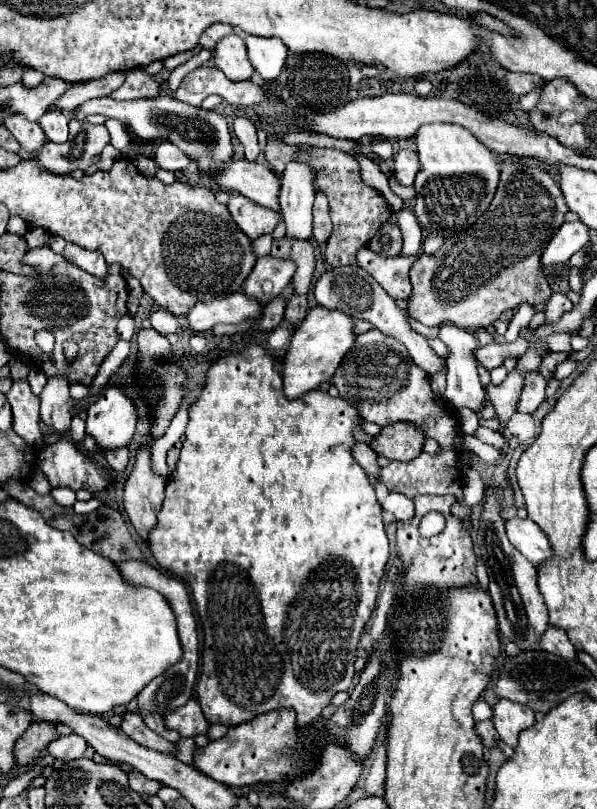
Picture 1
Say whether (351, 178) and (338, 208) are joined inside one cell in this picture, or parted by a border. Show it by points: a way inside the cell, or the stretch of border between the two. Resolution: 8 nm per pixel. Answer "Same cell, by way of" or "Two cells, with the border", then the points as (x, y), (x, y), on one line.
Same cell, by way of (337, 194)

